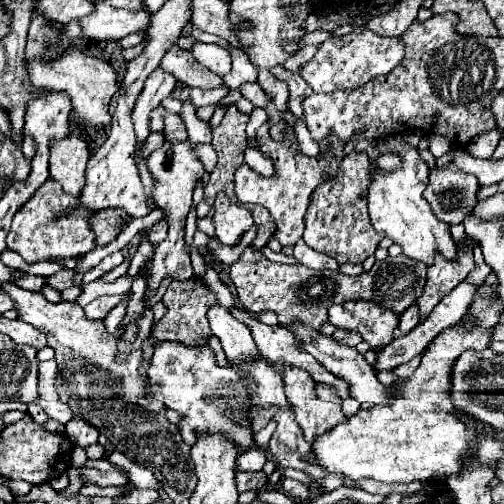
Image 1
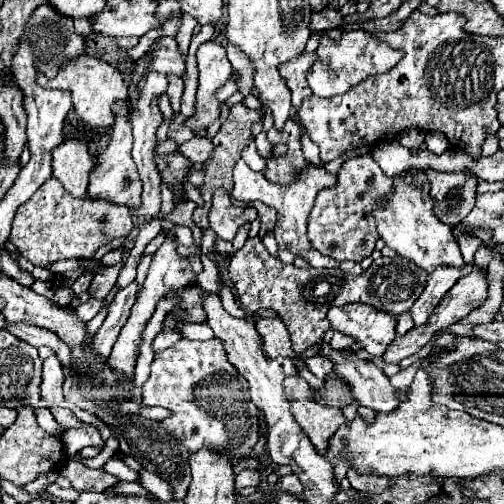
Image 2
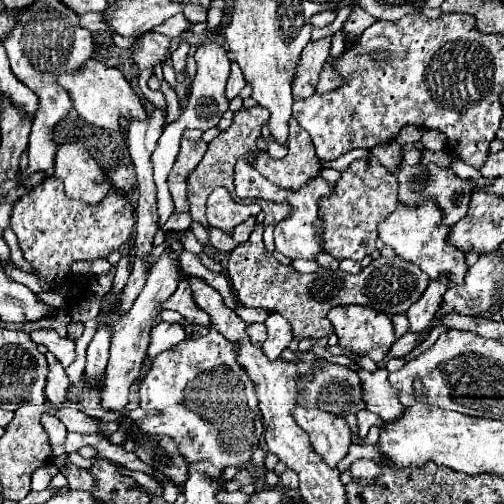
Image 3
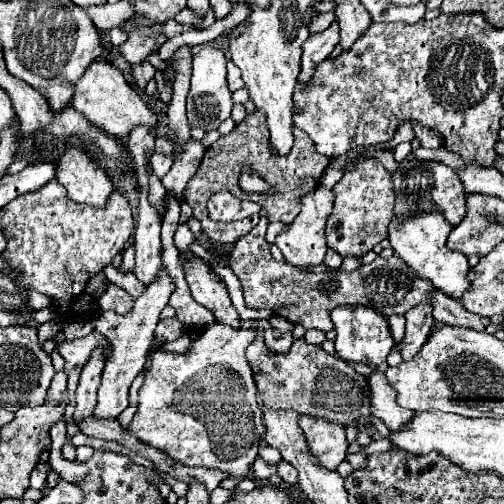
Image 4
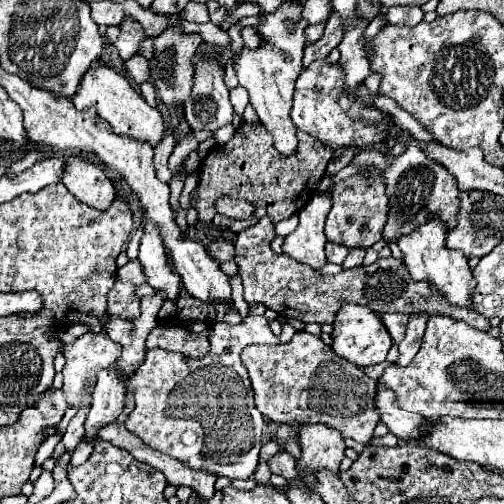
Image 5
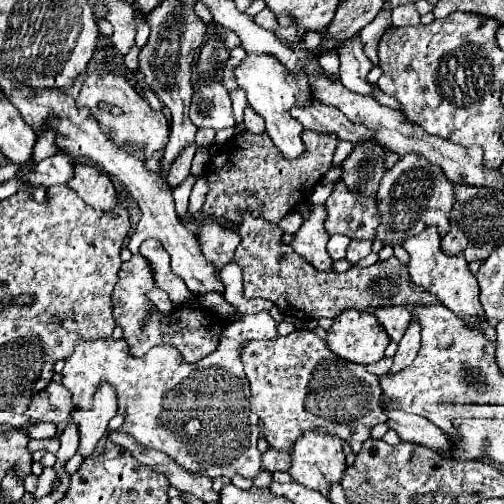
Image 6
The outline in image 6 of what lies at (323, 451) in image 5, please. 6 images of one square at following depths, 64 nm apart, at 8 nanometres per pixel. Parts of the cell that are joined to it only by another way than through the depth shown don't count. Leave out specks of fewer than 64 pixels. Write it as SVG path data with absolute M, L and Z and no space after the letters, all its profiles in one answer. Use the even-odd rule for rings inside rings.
M320 428L308 430L304 436L300 436L300 440L296 440L294 448L292 448L292 468L290 468L290 476L298 482L304 484L306 488L318 490L322 494L328 494L330 484L340 482L346 464L344 464L344 452L342 452L342 440L336 436L328 436L326 432L320 432Z

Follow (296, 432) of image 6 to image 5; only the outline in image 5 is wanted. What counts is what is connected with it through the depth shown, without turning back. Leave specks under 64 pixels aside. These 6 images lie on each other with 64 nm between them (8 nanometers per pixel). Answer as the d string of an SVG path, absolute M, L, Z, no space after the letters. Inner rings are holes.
M296 332L288 344L250 344L242 352L242 362L250 372L256 408L266 418L282 424L278 436L288 438L292 432L288 426L296 420L298 424L326 424L364 446L372 440L374 426L380 422L374 410L376 380L340 358L318 336Z

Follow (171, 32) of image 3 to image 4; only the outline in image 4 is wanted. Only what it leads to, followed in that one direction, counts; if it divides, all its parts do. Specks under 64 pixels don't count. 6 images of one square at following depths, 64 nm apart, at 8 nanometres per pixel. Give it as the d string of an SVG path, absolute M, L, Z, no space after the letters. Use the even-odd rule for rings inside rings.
M184 8L180 14L176 14L174 20L176 20L178 24L188 24L188 26L196 26L198 22L202 22L202 18L198 18L198 16L196 16L192 10L188 10L188 8Z

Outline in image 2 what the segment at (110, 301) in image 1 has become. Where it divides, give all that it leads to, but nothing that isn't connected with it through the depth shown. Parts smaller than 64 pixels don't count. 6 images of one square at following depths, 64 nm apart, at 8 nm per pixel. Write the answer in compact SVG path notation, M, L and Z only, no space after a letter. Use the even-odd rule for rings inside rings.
M92 298L90 302L82 304L76 308L76 314L80 316L80 320L92 320L108 302L104 298Z

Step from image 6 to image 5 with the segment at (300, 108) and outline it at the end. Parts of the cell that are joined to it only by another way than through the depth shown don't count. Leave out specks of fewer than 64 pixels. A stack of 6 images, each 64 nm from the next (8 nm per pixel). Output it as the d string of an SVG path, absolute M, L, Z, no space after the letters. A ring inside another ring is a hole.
M316 60L314 64L310 64L296 82L294 106L292 106L292 120L296 128L308 132L310 136L316 136L316 140L320 140L330 150L384 142L388 138L388 120L382 120L380 124L366 124L364 120L350 120L350 116L340 108L340 104L336 104L336 96L340 96L340 92L348 92L350 96L354 94L356 100L364 100L366 104L374 106L374 100L368 94L366 84L360 84L356 92L352 92L352 88L344 88L344 68L340 68L340 62L330 64L328 60Z

